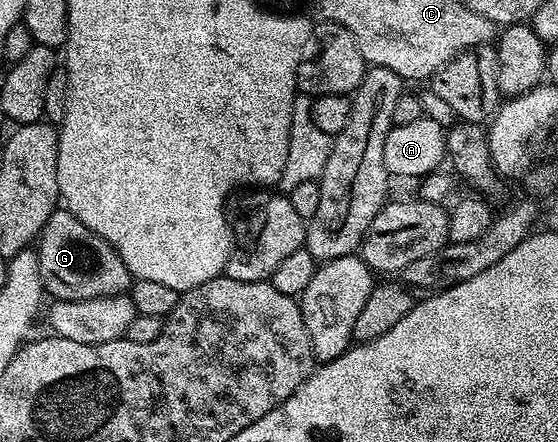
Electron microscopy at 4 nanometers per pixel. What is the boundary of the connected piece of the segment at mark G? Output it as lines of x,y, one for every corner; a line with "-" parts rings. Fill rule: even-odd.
65,207
56,208
49,215
37,238
37,252
41,263
43,288
52,293
55,301
97,299
105,295
127,293
133,284
129,267
121,255
101,235
97,235

